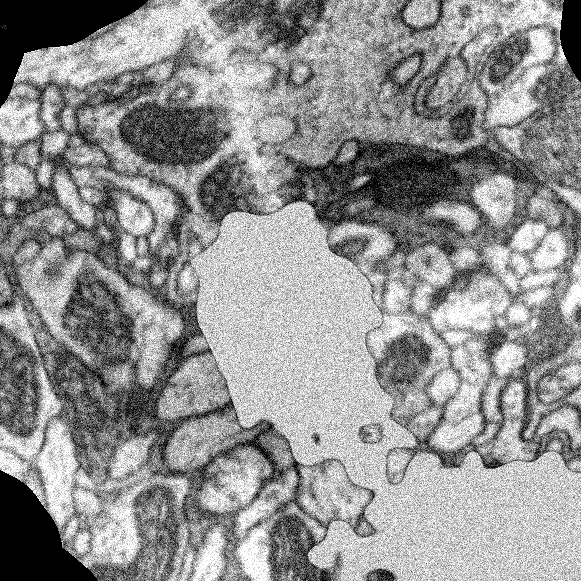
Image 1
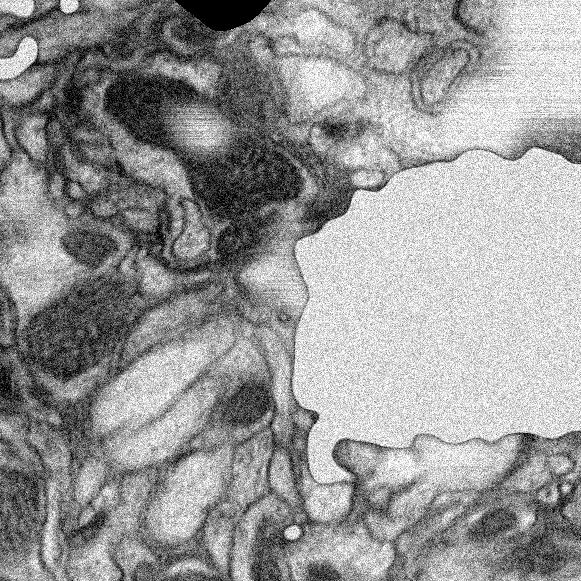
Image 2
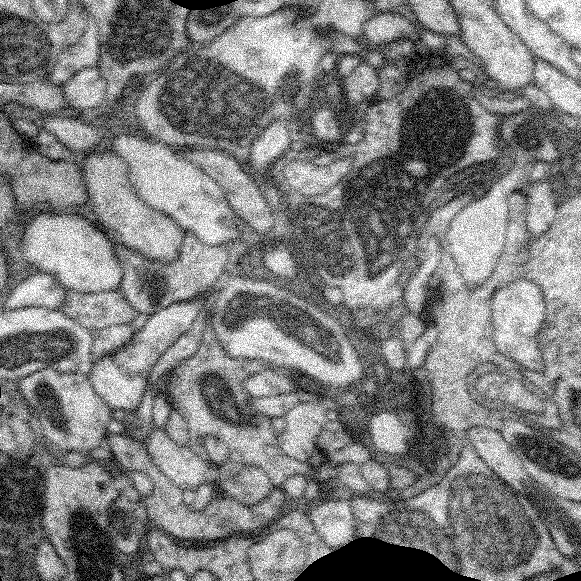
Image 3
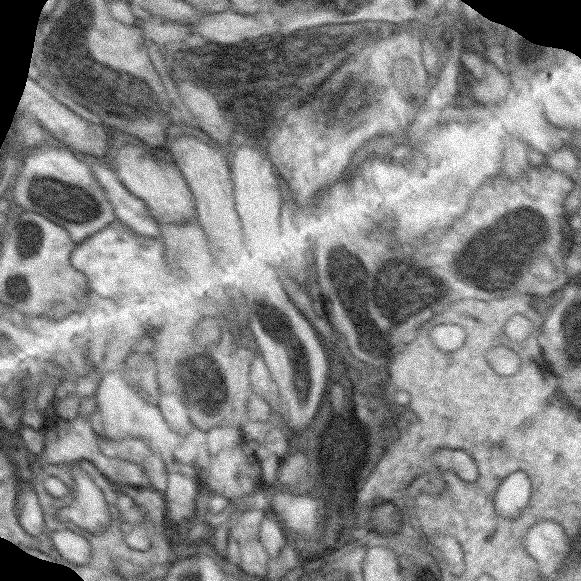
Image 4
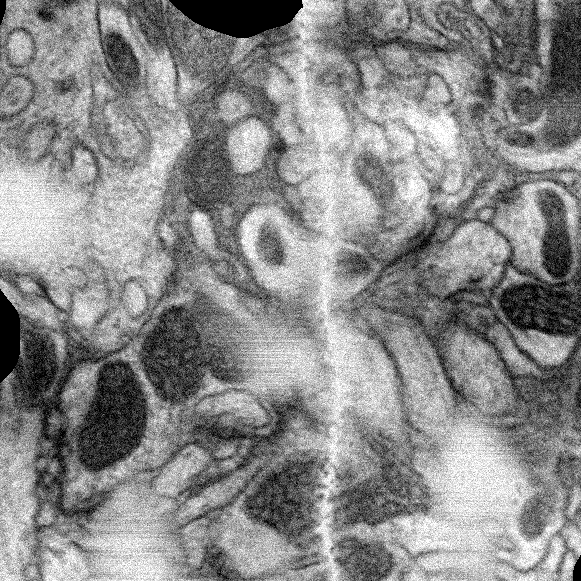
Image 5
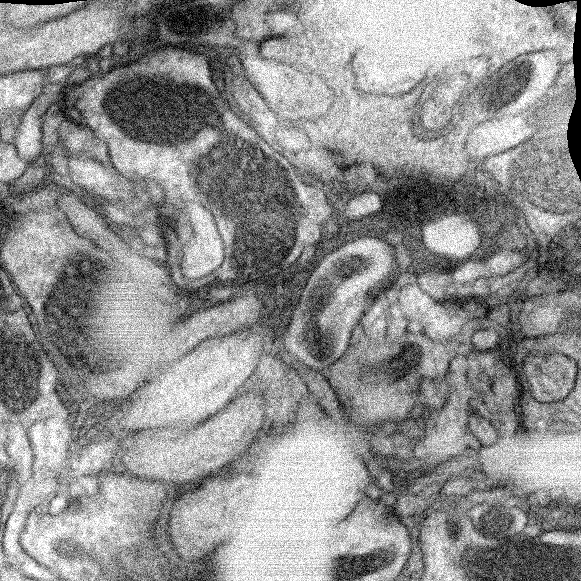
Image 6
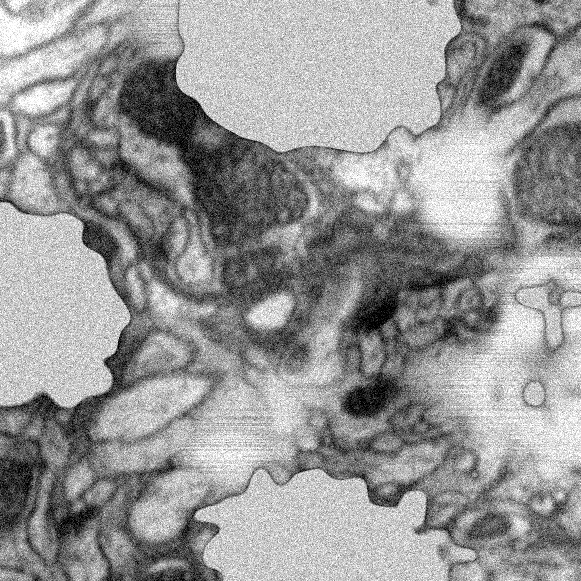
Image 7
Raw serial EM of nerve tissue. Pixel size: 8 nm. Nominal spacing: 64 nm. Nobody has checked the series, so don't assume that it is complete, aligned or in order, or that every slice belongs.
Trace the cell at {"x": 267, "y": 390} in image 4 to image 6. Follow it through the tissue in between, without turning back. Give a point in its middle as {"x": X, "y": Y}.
{"x": 374, "y": 322}

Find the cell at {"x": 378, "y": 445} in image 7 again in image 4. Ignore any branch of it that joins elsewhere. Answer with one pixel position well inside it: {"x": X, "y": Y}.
{"x": 138, "y": 372}

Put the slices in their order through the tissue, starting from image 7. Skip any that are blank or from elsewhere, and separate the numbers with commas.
7, 2, 3, 6, 5, 1, 4

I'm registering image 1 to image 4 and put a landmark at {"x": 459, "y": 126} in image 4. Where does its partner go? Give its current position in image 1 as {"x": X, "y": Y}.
{"x": 62, "y": 197}

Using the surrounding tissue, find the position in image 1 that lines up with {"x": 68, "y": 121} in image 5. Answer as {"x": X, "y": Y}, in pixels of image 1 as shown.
{"x": 440, "y": 32}

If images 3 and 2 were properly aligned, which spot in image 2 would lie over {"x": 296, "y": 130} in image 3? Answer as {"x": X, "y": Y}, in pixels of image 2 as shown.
{"x": 139, "y": 248}

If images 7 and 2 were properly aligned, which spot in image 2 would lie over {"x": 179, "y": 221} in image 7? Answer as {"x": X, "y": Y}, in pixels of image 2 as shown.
{"x": 177, "y": 209}

